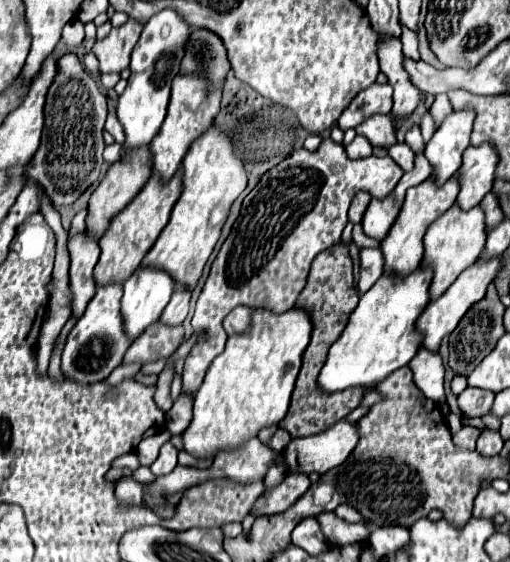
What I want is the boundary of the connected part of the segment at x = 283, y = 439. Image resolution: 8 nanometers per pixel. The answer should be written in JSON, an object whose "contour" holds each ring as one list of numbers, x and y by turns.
{"contour":[[278,429,276,435,266,445,270,445,270,449,274,449,274,451,282,451,288,443,290,443,290,435,284,429]]}

